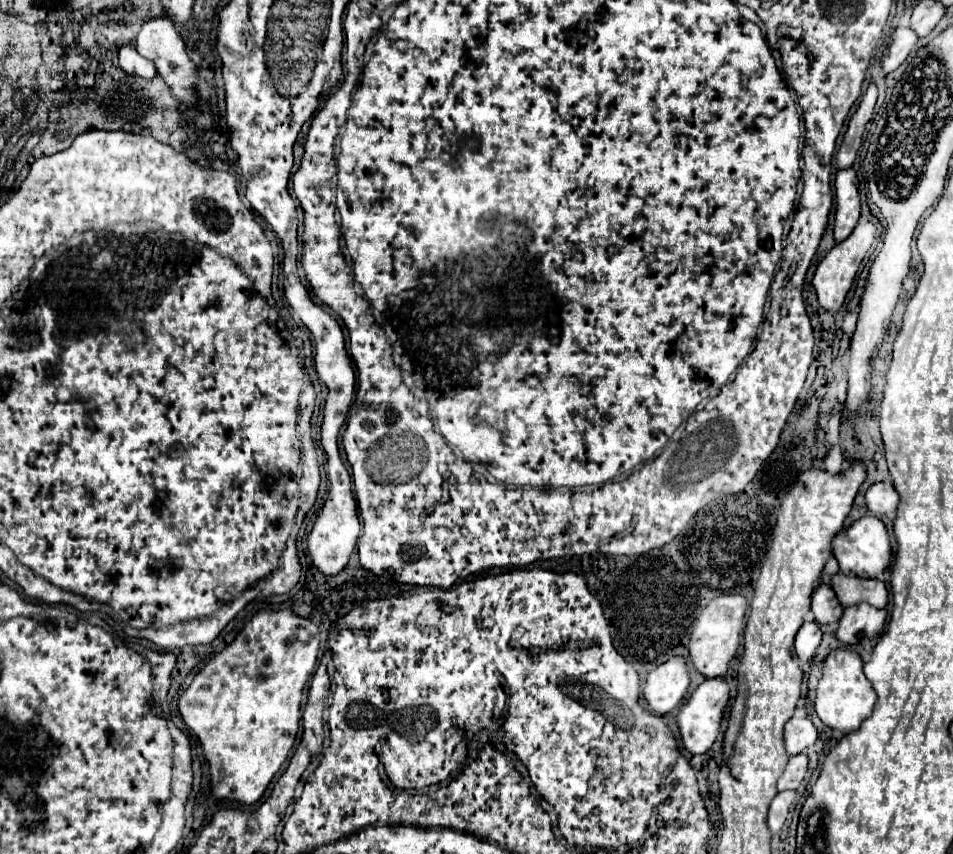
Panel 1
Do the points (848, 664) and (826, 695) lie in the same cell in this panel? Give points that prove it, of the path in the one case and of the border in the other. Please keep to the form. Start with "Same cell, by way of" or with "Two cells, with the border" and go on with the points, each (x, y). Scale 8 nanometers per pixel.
Same cell, by way of (845, 685)

